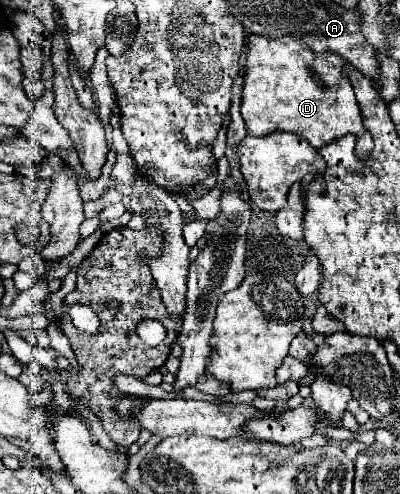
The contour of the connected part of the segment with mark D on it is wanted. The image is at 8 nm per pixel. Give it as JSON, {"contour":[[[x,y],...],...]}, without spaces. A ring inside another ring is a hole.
{"contour":[[[251,34],[251,36],[249,36],[249,38],[247,38],[247,58],[245,58],[245,74],[243,74],[243,92],[241,92],[241,116],[243,116],[243,120],[245,120],[245,128],[247,128],[247,134],[249,134],[249,136],[265,136],[265,134],[269,134],[269,132],[273,132],[273,130],[279,130],[279,132],[293,132],[293,134],[297,134],[297,136],[301,136],[301,138],[303,138],[303,140],[307,140],[307,142],[309,142],[309,144],[311,144],[311,146],[313,146],[313,148],[321,148],[321,146],[325,146],[325,144],[329,144],[329,142],[333,142],[333,140],[337,140],[337,138],[341,138],[341,136],[345,136],[345,134],[355,134],[355,136],[357,136],[357,156],[359,156],[359,158],[367,158],[367,156],[369,156],[369,152],[371,152],[371,148],[373,148],[373,140],[371,140],[371,136],[369,136],[369,132],[367,132],[367,130],[365,130],[365,128],[363,128],[363,120],[361,120],[361,112],[359,112],[359,104],[357,104],[357,100],[355,100],[355,92],[353,92],[353,86],[351,86],[351,82],[349,82],[349,78],[347,78],[347,76],[345,76],[345,74],[343,74],[343,66],[345,66],[345,64],[347,64],[347,60],[343,60],[343,58],[341,58],[341,56],[335,56],[335,54],[331,54],[331,70],[329,70],[329,58],[325,58],[325,60],[323,60],[323,64],[317,64],[317,62],[315,62],[315,68],[313,68],[313,62],[311,62],[311,56],[309,56],[309,54],[311,54],[311,50],[309,50],[309,48],[307,48],[307,46],[305,46],[305,42],[303,42],[303,40],[299,40],[299,38],[293,38],[293,36],[281,36],[281,38],[269,38],[269,36],[257,36],[257,34]],[[311,68],[313,68],[313,70],[315,70],[315,72],[317,72],[317,74],[319,74],[319,78],[321,78],[321,80],[323,80],[323,84],[325,84],[325,88],[323,88],[323,86],[319,86],[319,84],[317,84],[317,82],[315,82],[315,80],[313,80],[313,74],[311,74],[311,72],[309,72],[309,70],[311,70]]]}

